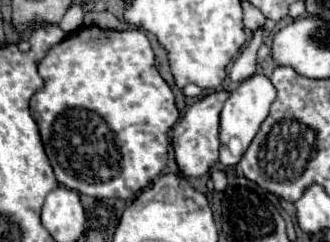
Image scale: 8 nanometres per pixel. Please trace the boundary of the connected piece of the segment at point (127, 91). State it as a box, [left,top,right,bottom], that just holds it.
[31,26,179,200]

